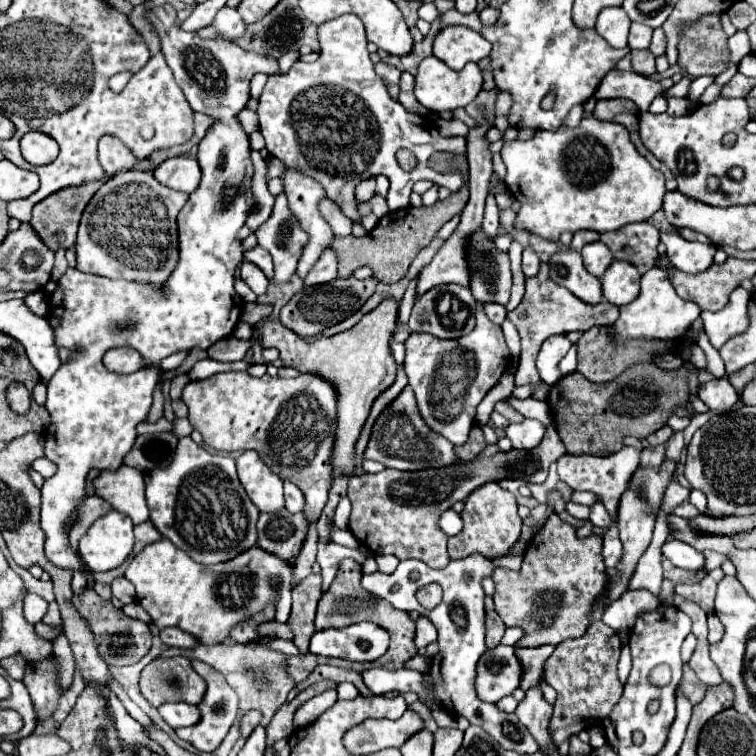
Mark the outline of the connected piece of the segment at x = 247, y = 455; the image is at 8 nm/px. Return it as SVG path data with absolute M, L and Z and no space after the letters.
M244 451L236 459L236 467L242 487L260 511L276 513L284 507L282 479L264 465L256 451Z

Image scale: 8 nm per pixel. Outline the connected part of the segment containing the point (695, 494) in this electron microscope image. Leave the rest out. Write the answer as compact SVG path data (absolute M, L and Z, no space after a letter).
M692 489L690 491L690 503L702 513L702 515L708 515L708 507L706 507L706 497L704 493L700 493L698 489Z

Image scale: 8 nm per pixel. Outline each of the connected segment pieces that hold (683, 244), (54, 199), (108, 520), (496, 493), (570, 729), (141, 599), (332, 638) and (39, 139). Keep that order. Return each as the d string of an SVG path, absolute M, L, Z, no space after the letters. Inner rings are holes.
M662 233L662 243L666 246L671 265L680 271L696 274L713 264L716 253L713 244L689 242L678 233Z
M104 181L98 183L88 183L88 185L80 185L80 187L68 187L62 189L58 193L52 193L50 197L46 197L44 201L40 201L34 211L32 211L32 229L38 233L38 237L44 241L44 245L48 245L50 251L58 251L58 249L72 249L76 243L76 231L78 231L78 223L80 223L80 215L86 207L86 203L92 199L92 195L98 191L98 187Z
M114 509L90 525L78 545L90 571L110 571L126 561L134 547L132 527L130 517Z
M486 483L486 485L478 487L464 501L464 509L462 509L460 517L464 521L464 529L456 537L448 539L450 559L464 559L472 553L482 553L488 559L502 557L520 537L522 519L518 515L516 497L510 491L502 489L498 483Z
M594 621L584 637L560 643L554 655L546 661L546 683L552 685L558 693L554 703L554 715L550 721L550 733L556 745L586 727L600 725L618 703L618 699L622 697L622 685L616 675L618 657L618 635L602 621Z
M168 539L146 545L126 569L126 579L136 585L136 601L150 613L158 629L180 627L208 647L220 645L234 625L264 609L264 603L273 602L276 605L275 621L286 623L292 606L292 575L294 569L284 559L262 551L260 547L252 547L232 561L206 567L192 561ZM276 575L282 577L280 593L274 593L268 583L268 579ZM222 583L230 585L228 603L220 595Z
M354 623L344 629L316 631L310 641L310 653L350 661L376 661L386 649L388 633L374 623Z
M26 133L20 141L22 145L22 155L32 163L32 165L44 165L52 163L58 157L58 145L52 137L44 133Z

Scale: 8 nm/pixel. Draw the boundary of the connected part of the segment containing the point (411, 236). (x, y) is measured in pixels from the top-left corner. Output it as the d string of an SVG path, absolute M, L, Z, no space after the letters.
M468 187L460 189L458 193L452 193L448 199L444 201L436 201L432 207L406 207L400 211L392 211L388 215L384 215L378 225L374 227L372 233L368 233L366 237L334 237L332 243L328 245L338 259L338 277L350 277L358 267L370 267L374 271L374 277L382 283L394 283L400 281L412 259L420 253L420 249L424 249L438 233L438 229L450 221L454 215L460 215L464 205L468 203Z

